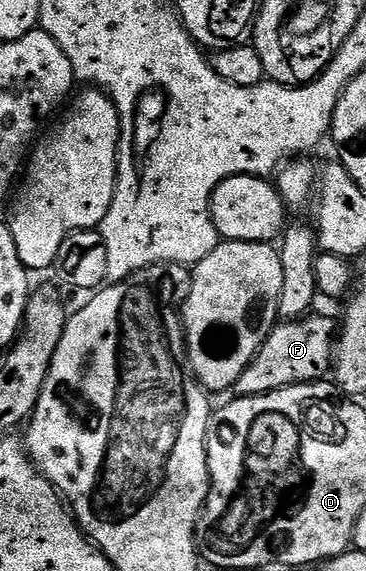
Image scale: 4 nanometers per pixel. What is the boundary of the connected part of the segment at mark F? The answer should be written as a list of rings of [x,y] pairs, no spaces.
[[[307,316],[297,320],[286,320],[275,326],[268,335],[266,342],[258,350],[258,354],[248,364],[246,370],[239,376],[237,393],[242,396],[270,394],[274,390],[283,390],[285,386],[299,384],[314,384],[331,373],[332,363],[336,357],[336,322],[330,318],[314,318]]]

